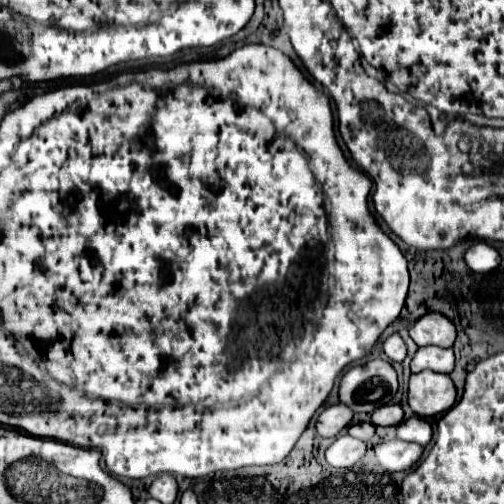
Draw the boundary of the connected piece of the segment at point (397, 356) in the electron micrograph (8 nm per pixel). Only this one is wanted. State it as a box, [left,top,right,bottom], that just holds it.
[383,333,407,363]

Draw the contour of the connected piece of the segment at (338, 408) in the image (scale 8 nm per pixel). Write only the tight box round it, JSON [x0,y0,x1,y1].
[317,403,353,437]

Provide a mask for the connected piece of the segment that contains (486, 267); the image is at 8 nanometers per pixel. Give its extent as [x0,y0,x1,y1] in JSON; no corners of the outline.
[465,243,501,271]

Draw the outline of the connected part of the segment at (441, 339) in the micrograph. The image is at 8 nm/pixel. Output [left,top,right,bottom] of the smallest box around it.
[409,313,457,347]

